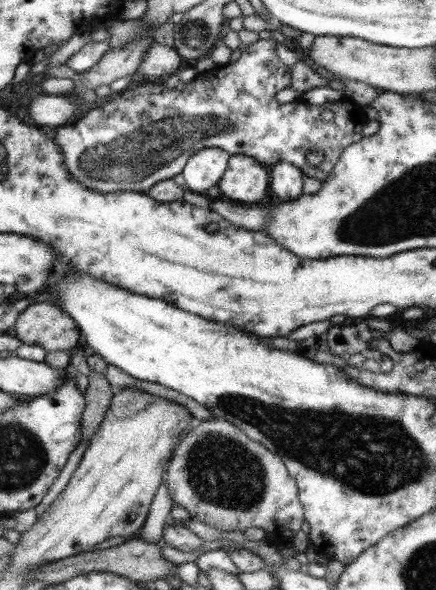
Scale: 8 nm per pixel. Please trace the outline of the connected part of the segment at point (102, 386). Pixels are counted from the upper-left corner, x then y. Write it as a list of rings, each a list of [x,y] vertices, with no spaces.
[[[89,372],[89,386],[85,390],[85,412],[81,416],[81,438],[79,442],[91,440],[105,418],[105,412],[111,406],[113,388],[107,384],[105,374],[93,374]]]

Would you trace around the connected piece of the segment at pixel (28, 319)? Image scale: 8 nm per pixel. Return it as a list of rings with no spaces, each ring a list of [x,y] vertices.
[[[47,302],[29,304],[19,316],[11,330],[21,344],[41,346],[49,352],[75,352],[79,340],[77,322],[61,310],[61,306],[51,306]]]

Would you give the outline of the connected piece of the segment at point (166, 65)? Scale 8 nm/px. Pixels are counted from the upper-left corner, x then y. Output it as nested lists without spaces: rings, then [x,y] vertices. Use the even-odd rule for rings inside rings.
[[[153,42],[145,52],[143,58],[137,64],[137,76],[143,76],[145,80],[149,76],[163,76],[163,74],[177,74],[181,66],[181,58],[177,56],[177,50],[171,46],[163,46]]]

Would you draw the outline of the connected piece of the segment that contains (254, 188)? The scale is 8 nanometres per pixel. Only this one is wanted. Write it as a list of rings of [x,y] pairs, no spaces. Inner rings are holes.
[[[231,156],[229,158],[229,168],[225,170],[225,174],[221,176],[217,188],[221,192],[221,196],[227,196],[231,202],[237,200],[237,202],[257,202],[261,198],[265,198],[265,190],[271,182],[271,174],[265,166],[261,166],[255,158],[251,156]]]

